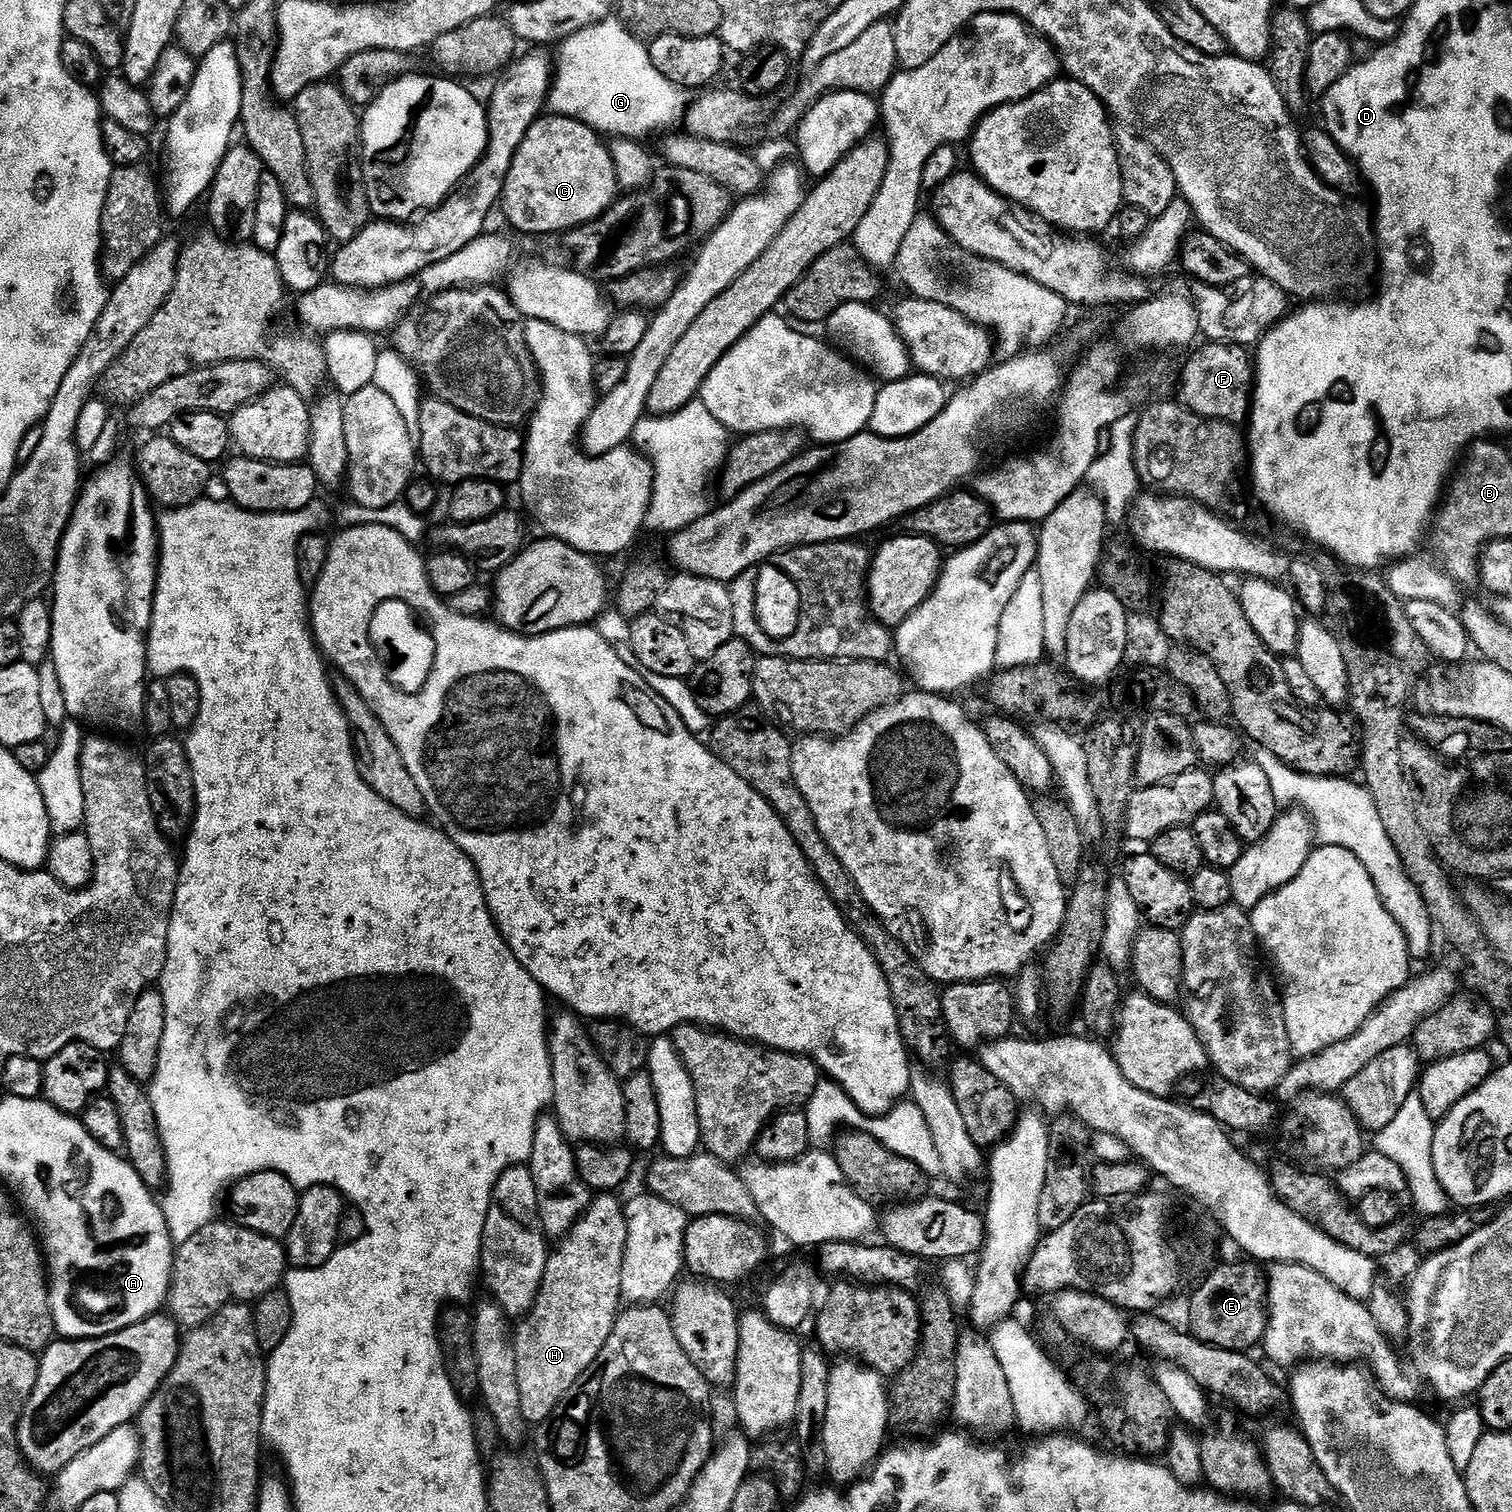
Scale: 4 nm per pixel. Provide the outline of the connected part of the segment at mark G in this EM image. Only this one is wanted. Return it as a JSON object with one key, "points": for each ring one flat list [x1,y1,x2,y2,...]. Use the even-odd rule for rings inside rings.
{"points":[[616,16,604,19,593,27,583,28,566,42,566,51,558,62,564,76,564,96,600,96,601,131,614,132,617,137,640,140,652,130,664,128,685,117,691,107,691,93,665,76,657,67,653,53,632,30]]}

